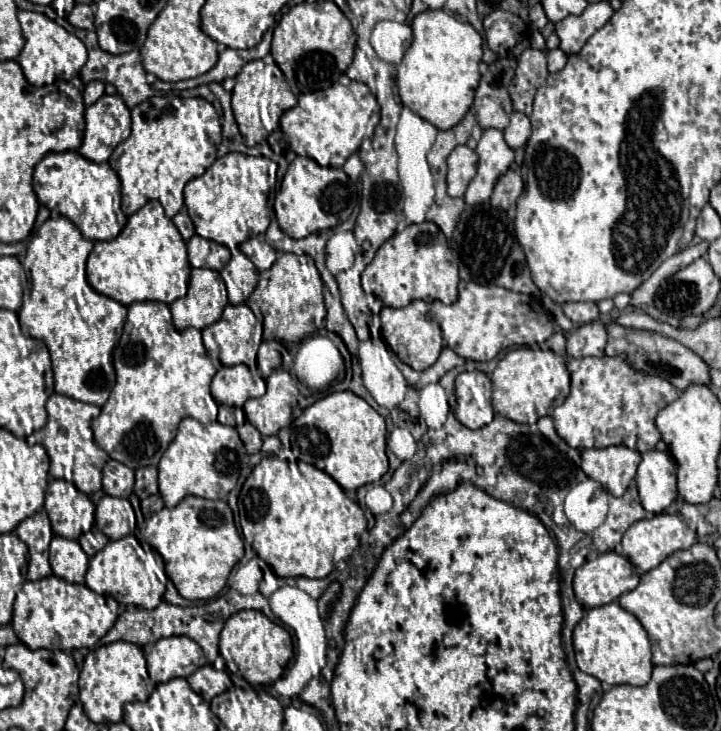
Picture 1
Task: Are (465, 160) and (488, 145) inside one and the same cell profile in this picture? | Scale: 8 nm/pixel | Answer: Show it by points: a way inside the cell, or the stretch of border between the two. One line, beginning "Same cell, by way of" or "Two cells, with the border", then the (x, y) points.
Two cells, with the border (463, 198), (466, 194), (470, 181), (472, 181), (472, 179), (475, 177), (475, 174), (477, 173), (477, 164), (479, 157), (475, 151)

